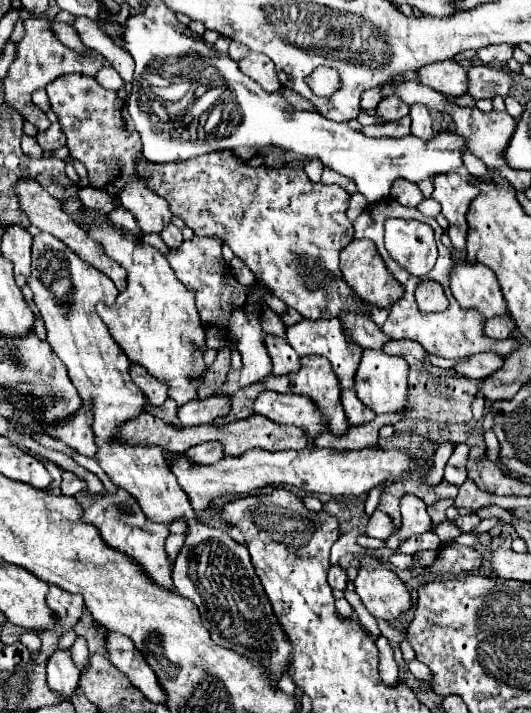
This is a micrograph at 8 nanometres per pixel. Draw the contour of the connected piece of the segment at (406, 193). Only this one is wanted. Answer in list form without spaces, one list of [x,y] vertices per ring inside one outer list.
[[[395,180],[391,186],[391,196],[403,206],[419,206],[423,202],[423,192],[417,188],[417,184],[411,184],[407,180]]]

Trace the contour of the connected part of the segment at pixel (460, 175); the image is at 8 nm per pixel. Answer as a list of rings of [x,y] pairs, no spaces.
[[[459,168],[459,172],[449,172],[447,176],[435,176],[433,198],[441,204],[443,216],[449,220],[449,238],[455,248],[465,250],[467,246],[467,212],[469,204],[479,196],[479,188],[471,182],[473,176]]]

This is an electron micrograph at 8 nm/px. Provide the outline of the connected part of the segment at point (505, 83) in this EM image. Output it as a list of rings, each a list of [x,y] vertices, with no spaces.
[[[473,66],[469,70],[469,94],[479,98],[505,98],[513,88],[513,74],[503,68],[493,66]]]

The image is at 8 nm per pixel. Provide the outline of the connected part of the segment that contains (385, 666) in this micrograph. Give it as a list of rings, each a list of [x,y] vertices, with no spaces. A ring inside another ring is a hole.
[[[381,634],[377,638],[377,648],[379,648],[379,674],[381,680],[387,688],[395,688],[399,678],[397,678],[397,664],[393,660],[393,650],[389,646],[389,640]]]

